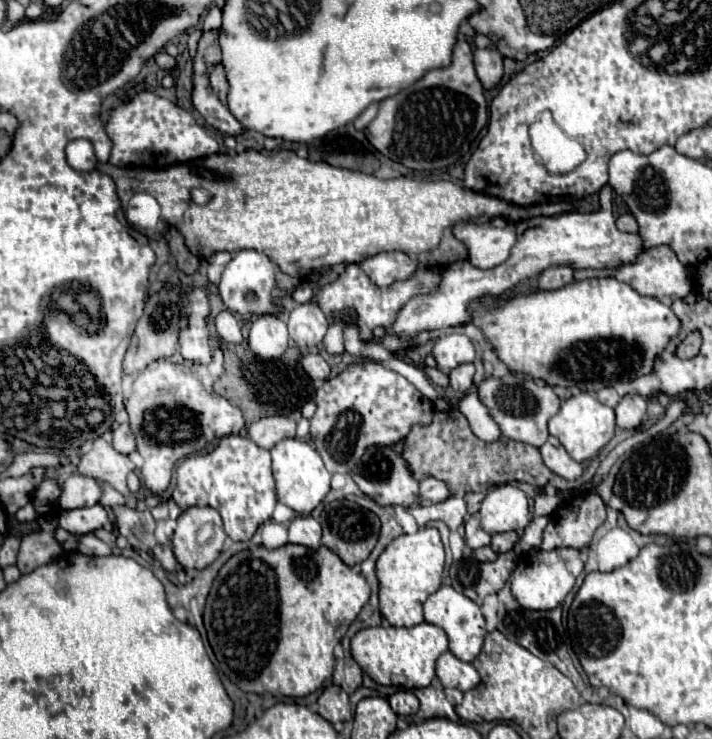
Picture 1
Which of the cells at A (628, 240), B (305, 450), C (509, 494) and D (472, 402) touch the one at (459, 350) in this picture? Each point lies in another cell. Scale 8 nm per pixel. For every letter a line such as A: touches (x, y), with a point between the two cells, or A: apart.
A: touches (447, 332)
B: apart
C: apart
D: apart

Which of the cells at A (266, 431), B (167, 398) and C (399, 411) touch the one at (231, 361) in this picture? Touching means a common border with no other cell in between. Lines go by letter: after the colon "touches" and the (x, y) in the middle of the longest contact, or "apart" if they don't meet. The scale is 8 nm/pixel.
A: touches (269, 415)
B: touches (228, 400)
C: touches (314, 392)

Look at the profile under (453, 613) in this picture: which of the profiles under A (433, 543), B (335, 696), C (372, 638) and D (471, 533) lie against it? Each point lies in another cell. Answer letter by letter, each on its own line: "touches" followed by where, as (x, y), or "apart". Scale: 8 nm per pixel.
A: touches (424, 602)
B: apart
C: touches (442, 629)
D: apart

